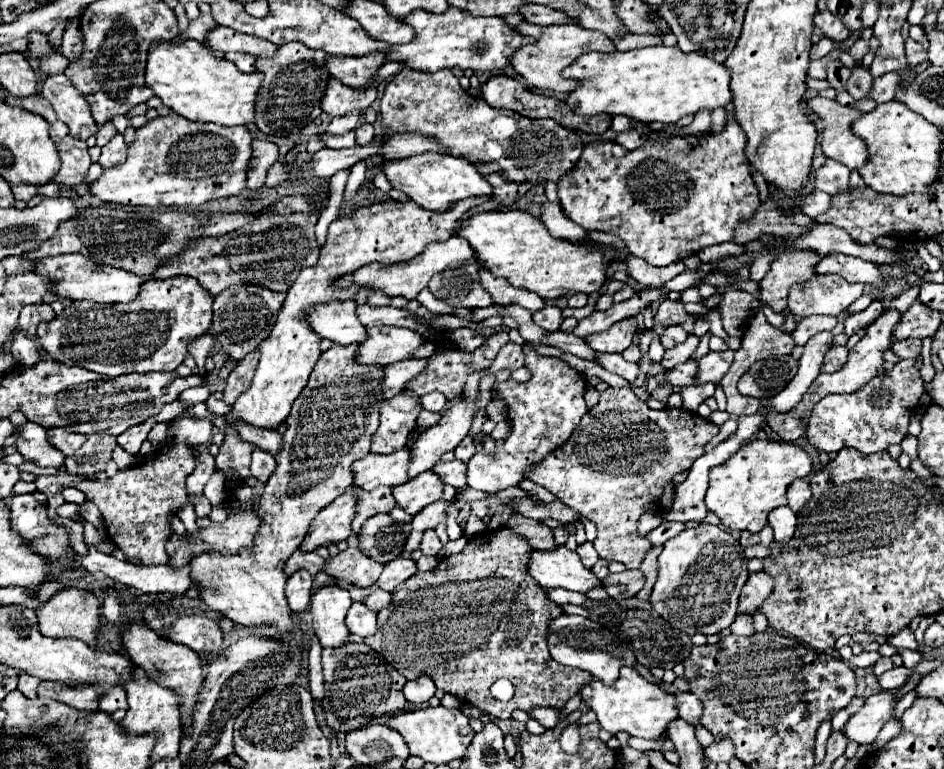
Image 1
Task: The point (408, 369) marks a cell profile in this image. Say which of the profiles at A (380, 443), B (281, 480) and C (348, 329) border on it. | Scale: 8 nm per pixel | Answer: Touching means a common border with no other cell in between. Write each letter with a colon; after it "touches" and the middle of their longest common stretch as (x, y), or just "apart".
A: touches (395, 394)
B: touches (382, 383)
C: apart

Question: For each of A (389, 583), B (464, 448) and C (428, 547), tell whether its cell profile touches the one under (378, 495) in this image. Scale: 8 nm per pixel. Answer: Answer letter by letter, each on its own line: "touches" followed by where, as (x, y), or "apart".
A: apart
B: apart
C: apart

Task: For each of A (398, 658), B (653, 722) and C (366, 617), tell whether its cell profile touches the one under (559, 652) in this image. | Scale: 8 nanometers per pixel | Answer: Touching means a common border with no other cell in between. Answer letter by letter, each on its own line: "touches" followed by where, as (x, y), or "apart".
A: touches (553, 657)
B: touches (614, 681)
C: apart

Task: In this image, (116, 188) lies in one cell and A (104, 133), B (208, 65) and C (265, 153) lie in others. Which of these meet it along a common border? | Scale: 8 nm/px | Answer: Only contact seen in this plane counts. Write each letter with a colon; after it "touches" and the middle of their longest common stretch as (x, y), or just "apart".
A: apart
B: touches (207, 121)
C: touches (248, 162)

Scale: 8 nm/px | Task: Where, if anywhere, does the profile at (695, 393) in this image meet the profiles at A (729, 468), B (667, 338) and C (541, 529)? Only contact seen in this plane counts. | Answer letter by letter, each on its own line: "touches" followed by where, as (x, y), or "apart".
A: apart
B: apart
C: apart

